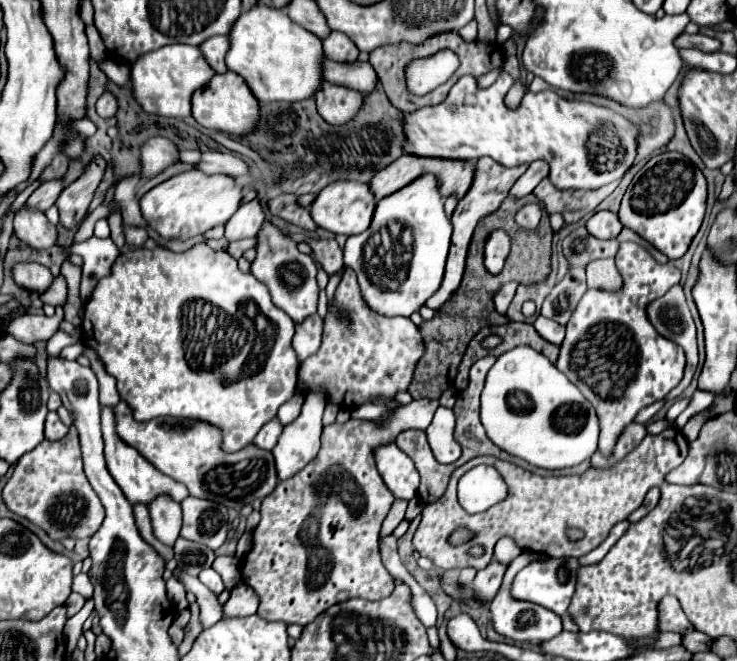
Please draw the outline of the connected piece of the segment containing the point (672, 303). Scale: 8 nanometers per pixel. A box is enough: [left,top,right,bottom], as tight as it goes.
[647,285,699,401]

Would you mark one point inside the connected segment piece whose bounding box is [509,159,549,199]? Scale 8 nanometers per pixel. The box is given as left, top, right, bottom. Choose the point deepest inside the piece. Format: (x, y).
(538, 170)

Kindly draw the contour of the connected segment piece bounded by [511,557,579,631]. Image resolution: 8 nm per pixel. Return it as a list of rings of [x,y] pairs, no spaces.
[[[541,559],[541,561],[533,561],[529,567],[525,567],[523,571],[519,571],[511,583],[511,597],[517,601],[531,601],[537,603],[545,609],[551,609],[553,613],[557,613],[563,621],[563,629],[565,631],[579,631],[579,627],[573,623],[571,615],[569,615],[569,603],[575,591],[575,581],[577,581],[577,569],[579,563],[577,559]]]

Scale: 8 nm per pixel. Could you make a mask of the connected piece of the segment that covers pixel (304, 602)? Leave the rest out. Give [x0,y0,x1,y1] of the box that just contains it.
[241,399,439,627]

